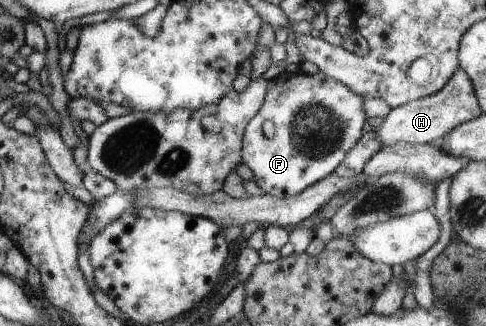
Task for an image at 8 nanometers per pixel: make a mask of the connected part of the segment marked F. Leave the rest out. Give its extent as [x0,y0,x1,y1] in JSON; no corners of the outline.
[242,71,367,199]

